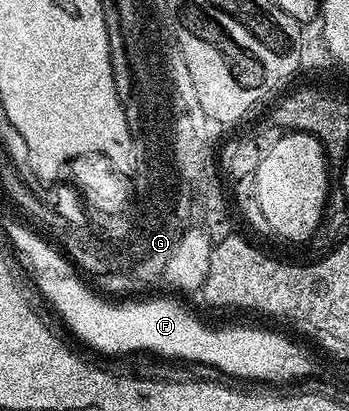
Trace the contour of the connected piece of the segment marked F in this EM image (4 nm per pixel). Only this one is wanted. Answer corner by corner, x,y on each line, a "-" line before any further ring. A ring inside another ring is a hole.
83,277
76,278
58,278
62,280
62,284
66,284
66,292
50,292
50,296
43,298
43,301
47,303
49,307
53,307
60,313
60,318
67,329
72,330
77,339
81,338
83,334
88,334
90,338
87,340
104,340
104,346
99,351
101,355
110,356
111,354
136,354
139,350
145,350
148,354
157,354
160,358
177,358
180,362
201,362
204,366
213,366
216,370
221,370
224,374
229,374
229,379
241,380
241,379
256,379
258,381
266,381
267,378
291,378
292,375
305,374
309,370
308,360
300,354
299,350
291,343
292,338
289,335
275,334
272,330
259,330
256,326
207,326
200,318
195,318
186,307
180,302
175,302
177,300
172,296
148,296
143,300
145,302
138,302
142,300
109,300
107,297
101,296

